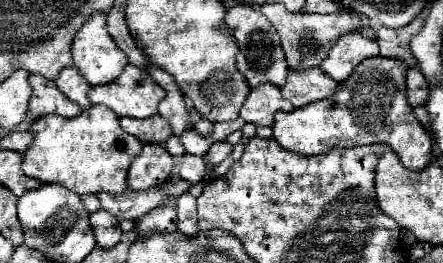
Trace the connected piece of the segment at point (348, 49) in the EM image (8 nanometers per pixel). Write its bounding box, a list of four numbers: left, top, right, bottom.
[320,33,380,83]

